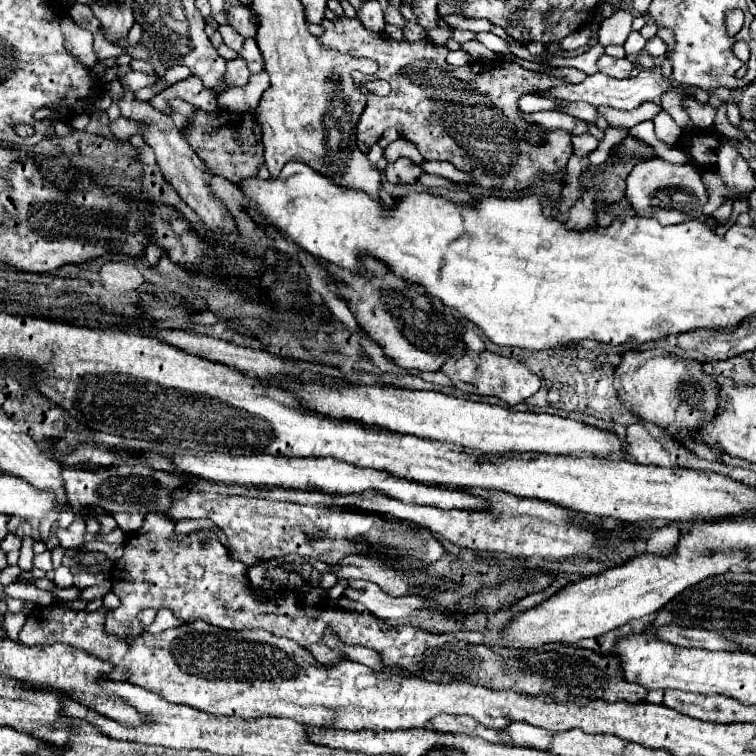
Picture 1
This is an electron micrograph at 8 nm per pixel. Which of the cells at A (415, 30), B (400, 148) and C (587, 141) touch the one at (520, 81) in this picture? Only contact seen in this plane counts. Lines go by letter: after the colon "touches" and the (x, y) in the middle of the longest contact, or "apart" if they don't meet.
A: touches (414, 40)
B: touches (414, 145)
C: touches (571, 144)

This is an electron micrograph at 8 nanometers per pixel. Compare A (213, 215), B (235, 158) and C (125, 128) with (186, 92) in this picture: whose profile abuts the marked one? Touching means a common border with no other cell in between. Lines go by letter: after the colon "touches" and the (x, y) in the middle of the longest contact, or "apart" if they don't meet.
A: touches (159, 110)
B: touches (205, 109)
C: apart

